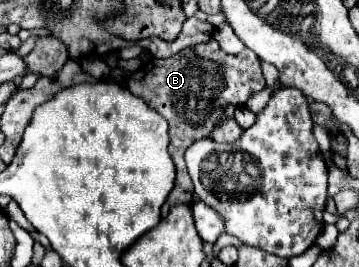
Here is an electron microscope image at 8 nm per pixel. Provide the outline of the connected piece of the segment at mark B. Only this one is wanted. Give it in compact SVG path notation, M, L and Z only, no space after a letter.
M216 39L200 43L172 55L170 59L150 59L128 77L128 89L146 99L170 125L170 155L176 165L176 185L162 205L162 217L170 213L174 205L192 205L194 187L184 165L184 151L198 139L210 139L212 131L226 119L226 107L240 107L252 93L264 89L264 77L260 59L252 51L244 49L238 55L228 55L220 49Z

